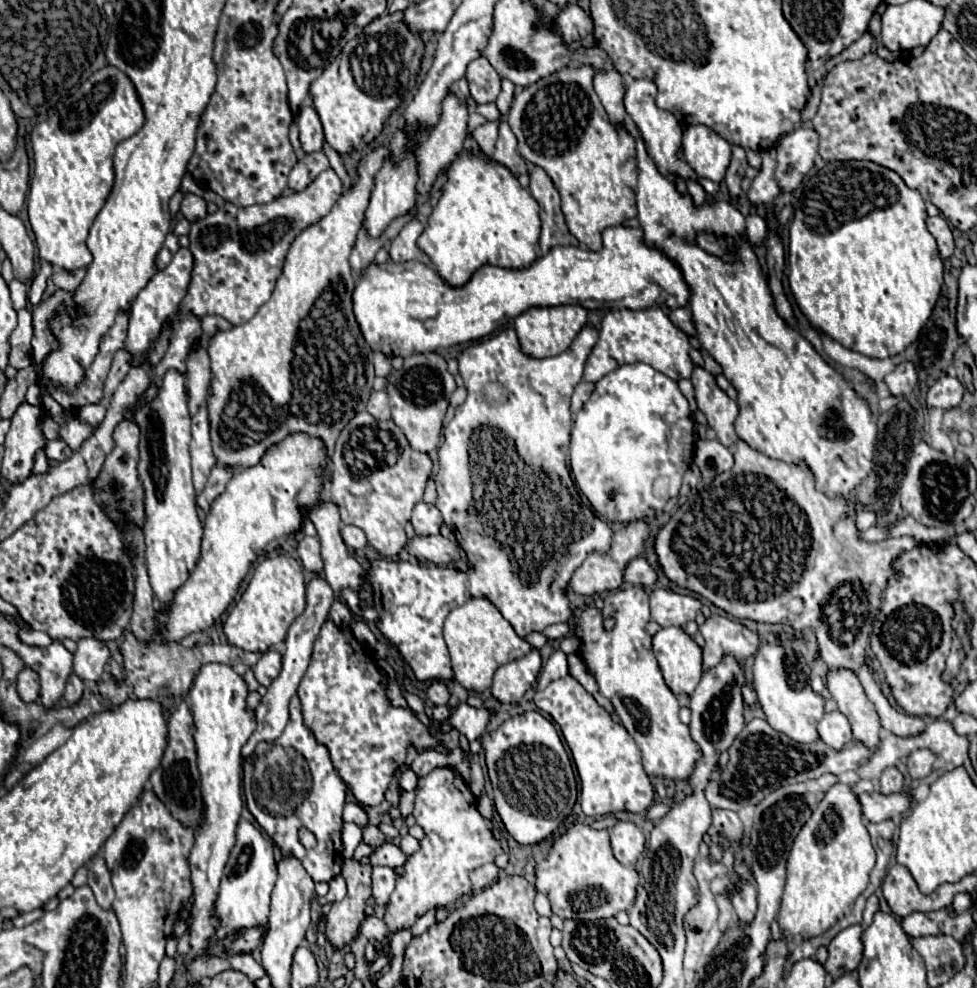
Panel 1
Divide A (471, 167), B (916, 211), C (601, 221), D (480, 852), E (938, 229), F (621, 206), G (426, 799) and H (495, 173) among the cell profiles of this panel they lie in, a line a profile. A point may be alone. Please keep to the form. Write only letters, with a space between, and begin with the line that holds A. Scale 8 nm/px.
A H
B
C F
D G
E

